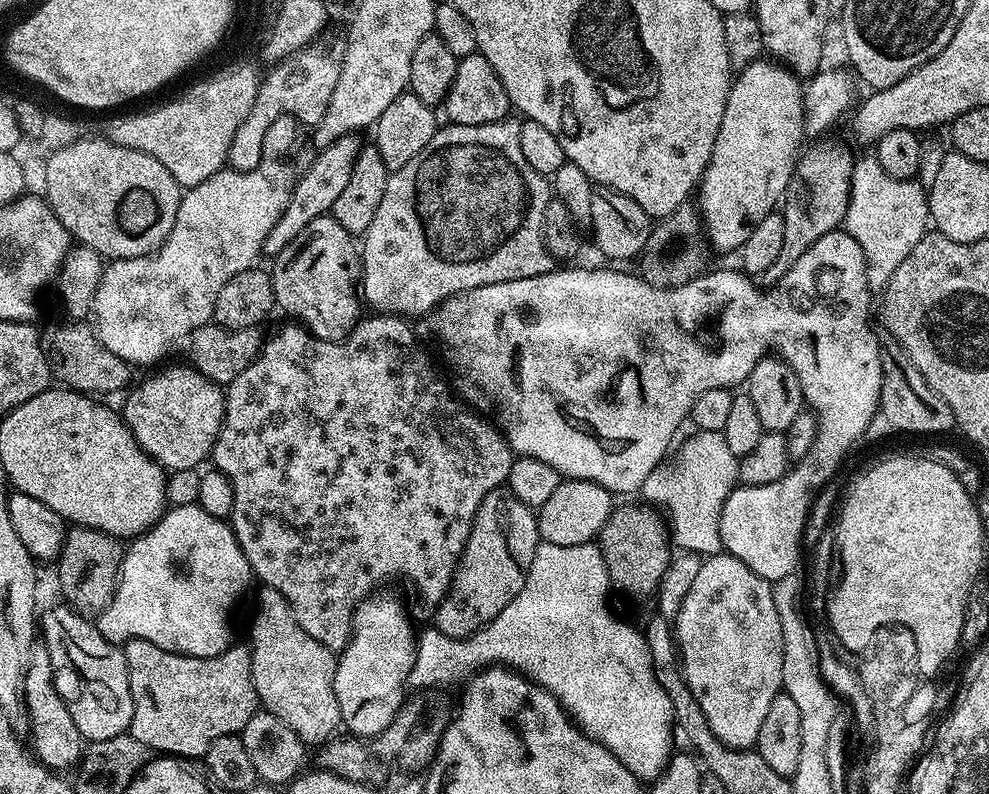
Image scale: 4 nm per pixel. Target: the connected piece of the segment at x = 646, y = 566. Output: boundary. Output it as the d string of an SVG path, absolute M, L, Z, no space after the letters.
M639 503L624 504L621 508L619 505L606 526L602 526L598 537L600 556L604 559L601 560L602 566L608 572L609 581L615 587L617 584L628 596L650 595L659 586L673 551L670 547L670 528L665 517L655 507Z

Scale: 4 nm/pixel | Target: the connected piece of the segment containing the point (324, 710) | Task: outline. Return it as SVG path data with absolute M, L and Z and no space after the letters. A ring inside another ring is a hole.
M257 587L256 605L252 608L252 644L250 643L250 651L252 654L252 677L254 678L254 686L256 687L256 699L262 705L263 711L274 714L282 722L286 722L286 726L290 726L298 738L302 738L305 745L320 746L325 743L333 735L335 728L341 727L340 711L338 710L338 698L334 694L334 670L338 659L337 653L330 651L326 646L322 646L322 642L318 642L318 638L310 638L310 634L306 634L306 630L302 630L302 626L298 626L298 622L292 616L292 609L289 608L286 598L282 598L282 594L278 594L278 590L273 588Z

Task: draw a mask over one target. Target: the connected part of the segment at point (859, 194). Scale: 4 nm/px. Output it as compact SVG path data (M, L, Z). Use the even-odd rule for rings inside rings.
M868 154L855 161L852 165L852 185L848 195L848 209L843 227L862 246L862 254L866 258L866 275L868 275L868 287L872 290L883 290L890 282L894 270L902 266L906 254L918 246L918 242L930 228L930 217L928 215L928 194L921 184L915 179L899 180L886 170L876 160L875 155Z

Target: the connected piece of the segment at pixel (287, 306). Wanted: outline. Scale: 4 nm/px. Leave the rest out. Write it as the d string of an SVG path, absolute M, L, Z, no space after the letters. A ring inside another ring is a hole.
M327 214L314 218L298 234L294 244L296 248L300 247L300 253L297 256L285 255L283 258L277 259L273 263L277 264L270 268L276 308L279 311L289 312L292 315L289 317L299 321L313 336L323 340L347 341L354 330L354 326L362 319L362 311L360 312L362 300L358 295L358 283L353 279L356 267L352 249L357 246L354 236L340 226L331 214Z

